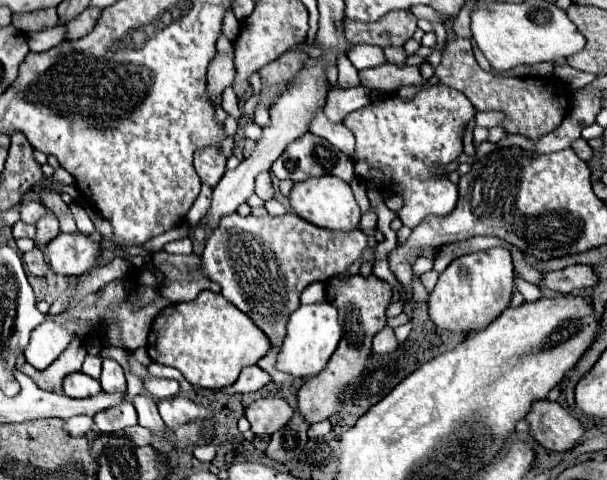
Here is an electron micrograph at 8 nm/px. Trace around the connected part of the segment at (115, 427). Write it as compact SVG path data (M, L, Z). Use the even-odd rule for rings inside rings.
M122 401L120 405L114 405L110 409L104 409L94 415L92 431L96 433L116 433L126 427L136 425L136 409L130 401Z

